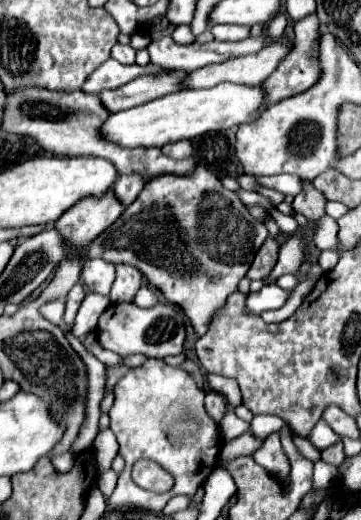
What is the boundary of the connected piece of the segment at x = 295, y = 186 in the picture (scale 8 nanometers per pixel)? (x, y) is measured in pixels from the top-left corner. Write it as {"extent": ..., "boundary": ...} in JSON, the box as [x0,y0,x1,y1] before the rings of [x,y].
{"extent":[259,174,303,196],"boundary":[[[281,174],[281,176],[277,176],[277,178],[259,178],[259,182],[261,182],[265,188],[273,188],[273,190],[279,190],[279,192],[291,194],[291,196],[297,196],[297,194],[303,190],[301,178],[289,176],[289,174]]]}

